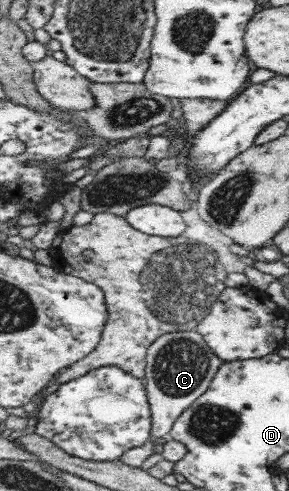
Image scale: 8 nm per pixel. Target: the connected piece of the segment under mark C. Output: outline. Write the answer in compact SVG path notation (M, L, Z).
M197 330L163 336L152 344L146 358L145 388L149 393L152 412L151 436L162 445L169 439L177 419L209 390L213 378L226 362L216 356Z

